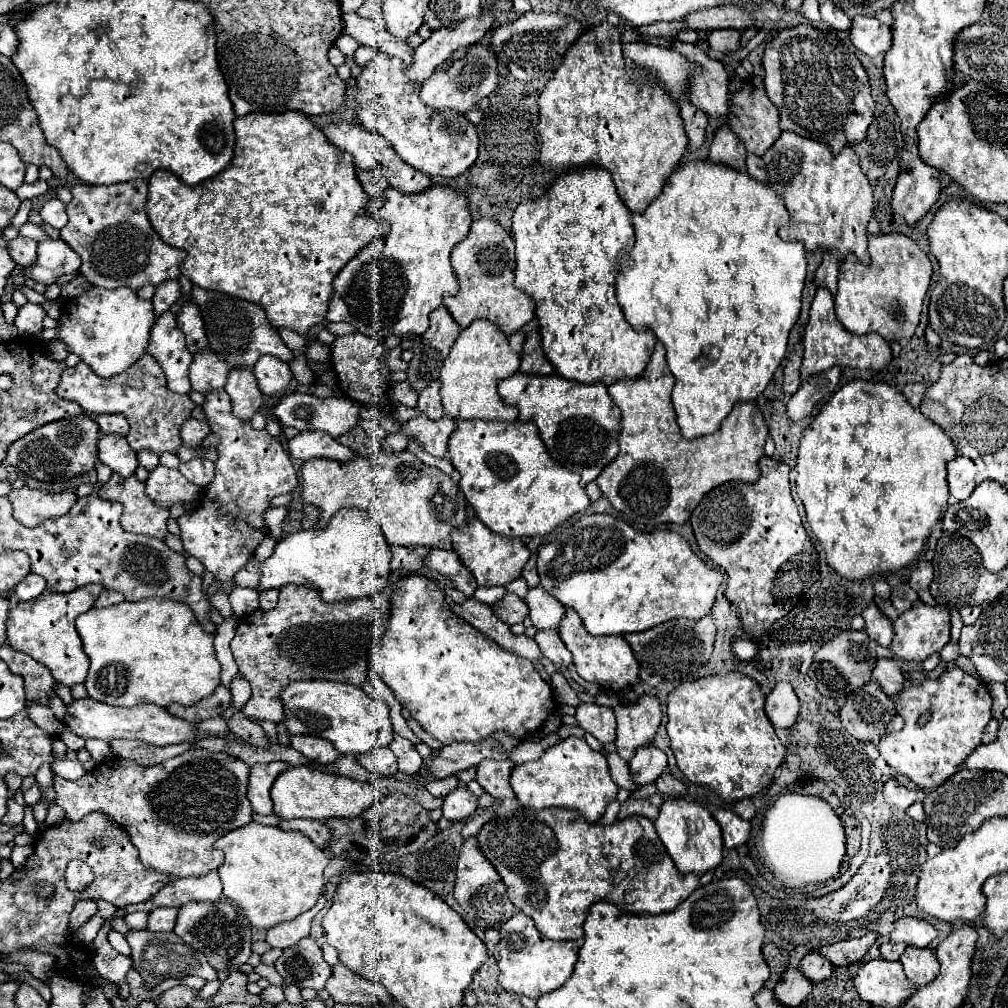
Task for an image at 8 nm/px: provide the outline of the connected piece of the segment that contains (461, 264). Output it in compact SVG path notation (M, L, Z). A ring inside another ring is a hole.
M479 218L473 222L469 236L459 242L451 252L451 262L459 278L457 296L447 296L443 304L449 308L461 328L475 318L487 318L497 324L505 334L521 330L535 316L535 302L523 290L515 288L515 246L509 232L493 218Z

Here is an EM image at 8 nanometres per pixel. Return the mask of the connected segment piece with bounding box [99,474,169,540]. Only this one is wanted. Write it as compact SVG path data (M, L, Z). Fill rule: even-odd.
M113 474L111 480L103 484L99 494L101 498L123 504L121 526L125 532L147 534L159 540L165 538L169 508L161 508L161 504L151 500L145 492L145 482L141 482L137 476L121 478Z

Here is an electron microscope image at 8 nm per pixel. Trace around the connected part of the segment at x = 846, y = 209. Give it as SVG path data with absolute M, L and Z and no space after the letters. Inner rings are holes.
M783 132L783 134L777 138L777 142L775 142L775 144L763 154L763 162L765 162L767 172L769 172L769 184L779 192L779 196L785 200L785 206L787 206L787 210L789 210L787 234L779 234L783 240L799 240L799 242L805 244L805 248L807 248L809 252L815 252L817 248L821 248L821 250L837 250L841 258L847 256L849 252L853 252L863 264L869 264L869 252L867 252L867 224L869 224L869 220L871 220L871 216L873 216L873 190L871 190L871 184L869 184L867 176L861 172L861 168L859 168L859 160L857 160L857 154L853 152L851 146L845 146L839 154L833 154L831 148L829 148L827 144L823 146L823 144L817 142L817 140L801 138L801 136L791 134L791 132Z

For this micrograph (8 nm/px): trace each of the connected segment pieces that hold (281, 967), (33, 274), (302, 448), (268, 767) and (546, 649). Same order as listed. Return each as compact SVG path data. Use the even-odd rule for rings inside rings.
M311 936L301 938L295 946L285 948L275 966L285 978L285 984L313 988L317 992L331 976L331 966L323 960L323 952Z
M47 238L39 242L37 250L37 262L29 268L25 268L25 276L33 278L41 284L53 284L59 276L77 272L81 266L81 258L69 244L65 244L61 238Z
M301 432L289 440L289 454L303 462L311 458L329 458L347 462L353 456L353 450L339 444L333 436L325 432Z
M271 762L271 764L253 764L249 774L249 790L247 798L251 800L253 812L273 814L273 802L269 798L271 784L275 778L289 768L287 762Z
M539 630L535 634L535 642L539 644L543 656L549 658L553 664L557 664L557 666L569 666L571 664L571 652L561 642L557 630L549 630L549 632Z

